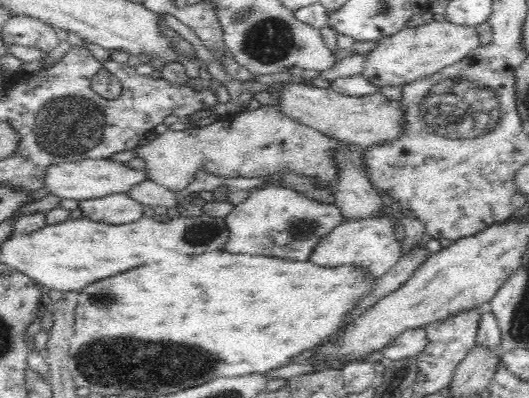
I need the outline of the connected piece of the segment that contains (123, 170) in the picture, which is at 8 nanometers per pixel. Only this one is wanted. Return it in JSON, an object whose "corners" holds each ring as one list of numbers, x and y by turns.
{"corners":[[102,159,49,164,47,169,43,171,43,179,41,180,43,180,45,191,51,196,58,197,61,200,75,199,75,201,79,201,112,195,112,193,123,193,131,185,143,181,144,178,143,171,135,171,121,163]]}

